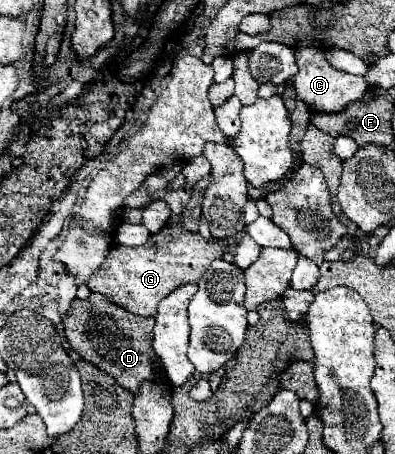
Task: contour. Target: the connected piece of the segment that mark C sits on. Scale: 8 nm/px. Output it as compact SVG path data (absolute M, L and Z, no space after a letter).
M305 47L297 51L297 63L299 63L299 71L293 77L293 87L297 97L313 111L313 113L337 113L343 111L349 103L359 101L365 91L367 91L367 83L363 77L359 75L351 75L339 69L333 69L323 51L315 49L315 47Z

